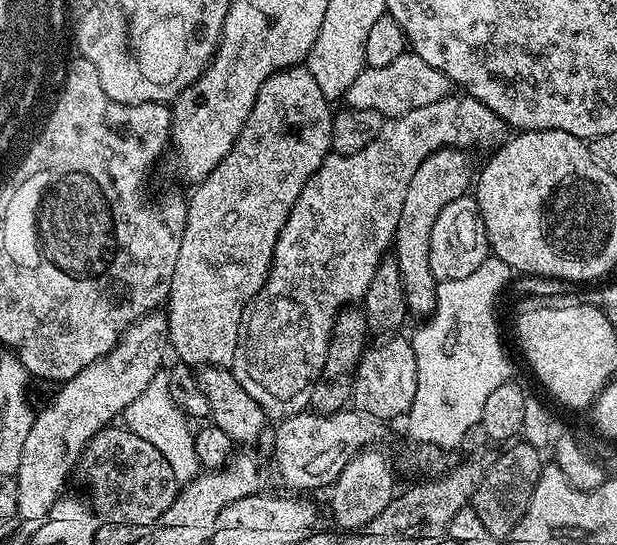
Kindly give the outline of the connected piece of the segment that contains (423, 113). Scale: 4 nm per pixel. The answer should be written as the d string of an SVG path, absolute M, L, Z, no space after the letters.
M470 96L455 97L442 98L433 104L425 104L421 108L413 108L401 115L400 118L384 121L380 134L367 147L353 155L340 155L334 152L328 154L323 159L321 168L317 168L317 172L303 185L303 190L297 196L297 200L293 204L293 208L279 233L279 239L275 245L275 254L271 257L271 270L267 273L267 283L259 289L259 295L252 302L247 303L246 308L243 310L237 352L233 356L229 367L233 372L233 376L237 376L237 384L241 384L241 388L245 388L245 392L249 392L249 396L253 396L253 400L257 400L257 404L261 404L261 408L269 416L274 416L279 420L292 418L295 414L304 413L310 407L310 389L325 368L335 317L339 315L340 310L350 307L352 304L362 303L365 292L369 292L369 282L373 280L373 272L377 272L377 264L392 249L395 233L397 232L397 220L401 220L401 204L405 204L405 192L409 188L409 180L413 180L413 172L417 172L417 168L421 168L421 164L430 154L435 154L439 150L450 148L467 152L470 151L470 146L481 145L483 138L495 138L498 136L498 128L491 126L493 124L496 125L497 122L492 110L486 110L476 98Z

